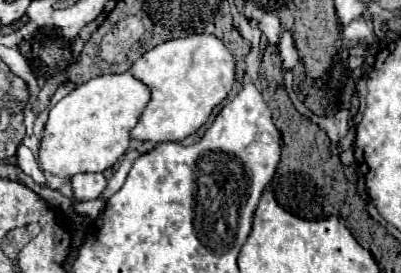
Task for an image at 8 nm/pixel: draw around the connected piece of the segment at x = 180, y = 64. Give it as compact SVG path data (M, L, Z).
M197 33L165 41L147 51L133 63L131 73L151 87L151 103L133 127L131 137L155 143L183 141L207 123L213 109L229 95L235 81L235 61L221 39Z

